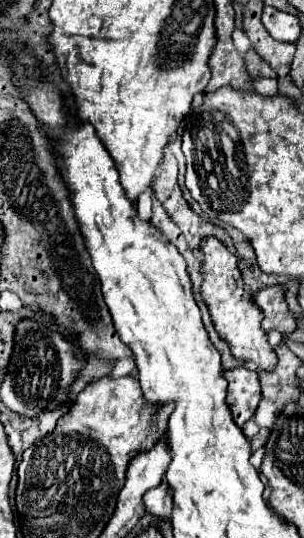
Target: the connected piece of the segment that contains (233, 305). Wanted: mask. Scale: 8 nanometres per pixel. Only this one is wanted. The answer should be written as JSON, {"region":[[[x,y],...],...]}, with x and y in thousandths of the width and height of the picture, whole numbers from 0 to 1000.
{"region":[[[704,442],[664,450],[664,468],[678,476],[678,483],[664,491],[664,509],[671,509],[664,550],[697,584],[717,621],[750,636],[750,643],[776,665],[789,665],[803,673],[842,673],[849,684],[862,684],[862,688],[901,688],[914,665],[875,632],[875,617],[855,606],[868,584],[849,572],[849,565],[829,558],[829,550],[803,543],[776,476],[724,446],[704,446]]]}

